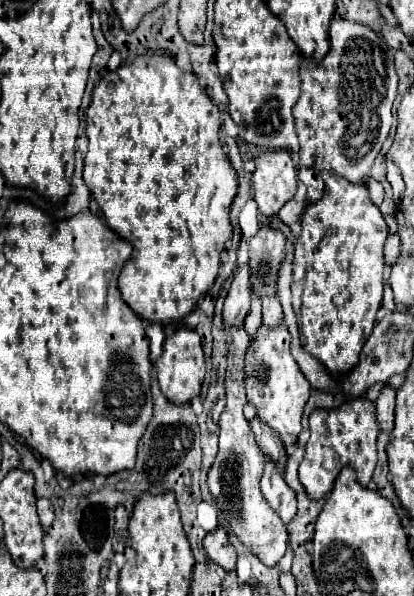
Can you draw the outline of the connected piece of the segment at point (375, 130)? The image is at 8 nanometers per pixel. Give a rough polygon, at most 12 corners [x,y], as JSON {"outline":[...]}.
{"outline":[[331,21],[293,107],[307,201],[365,183],[397,73],[373,29]]}

